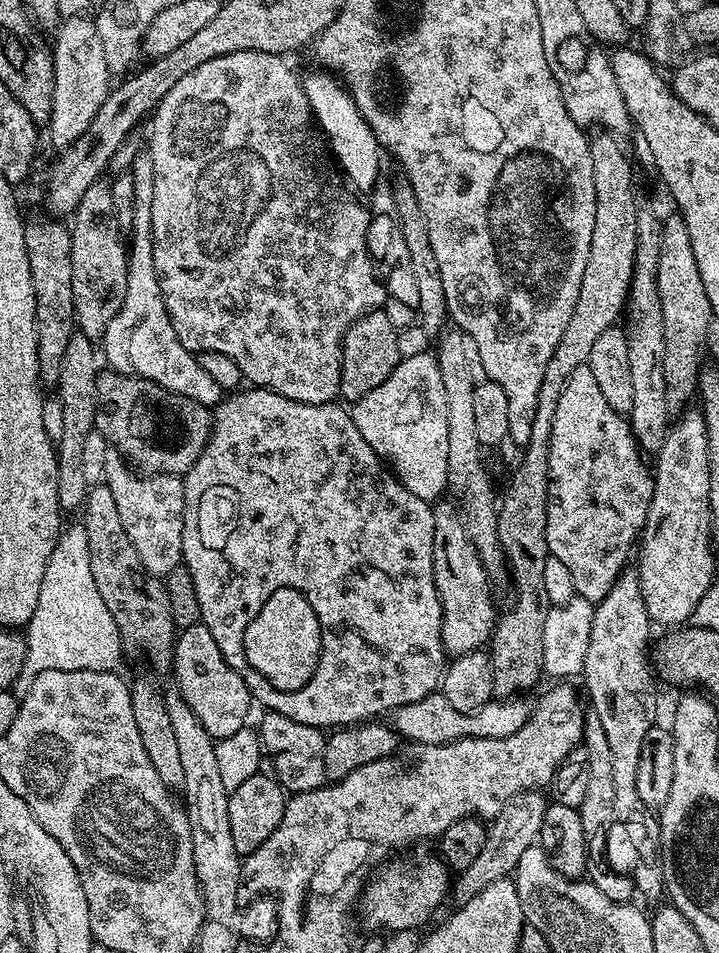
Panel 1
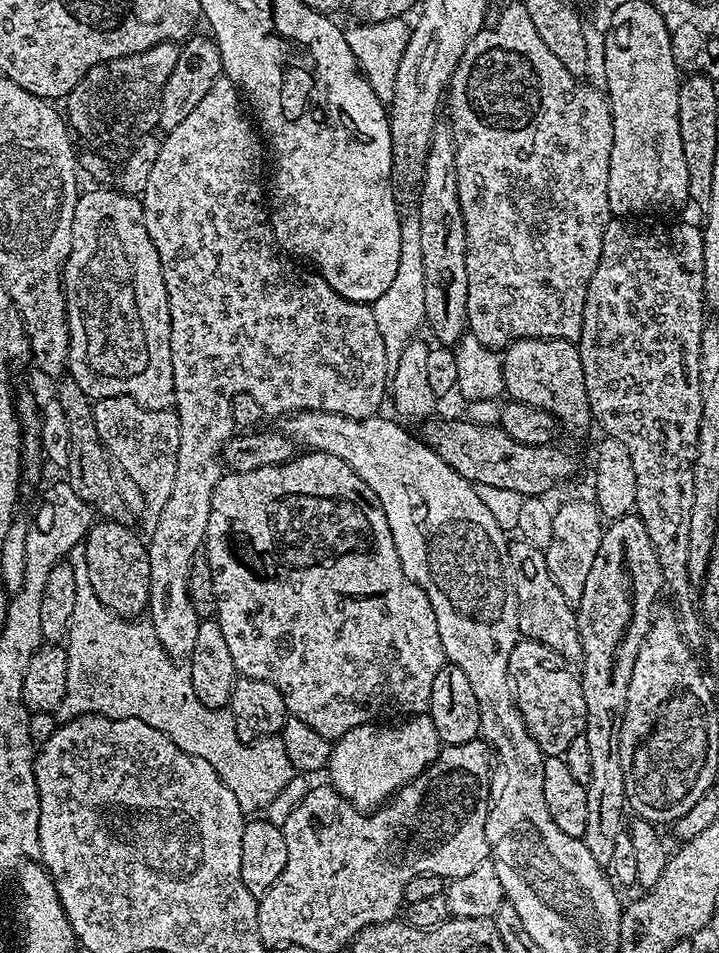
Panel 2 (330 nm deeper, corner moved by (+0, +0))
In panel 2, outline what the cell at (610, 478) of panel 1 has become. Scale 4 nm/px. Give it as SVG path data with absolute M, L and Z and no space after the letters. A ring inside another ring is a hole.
M513 340L503 349L504 391L523 404L541 408L558 421L561 429L580 432L593 423L586 398L579 347L571 340Z

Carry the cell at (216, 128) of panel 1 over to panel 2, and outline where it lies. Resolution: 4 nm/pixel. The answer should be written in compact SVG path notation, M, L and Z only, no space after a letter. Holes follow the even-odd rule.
M227 78L218 79L214 82L214 86L207 91L206 96L202 98L202 102L178 126L161 139L158 159L150 166L150 182L146 182L146 190L142 193L146 234L150 234L150 242L154 242L154 250L158 250L158 258L166 282L166 294L170 306L170 358L172 359L172 377L174 378L174 394L176 395L174 410L180 419L178 470L174 473L174 487L170 489L170 498L166 498L164 505L158 509L157 516L160 517L156 520L156 529L153 530L152 537L147 537L146 540L148 557L150 558L150 598L148 599L147 615L150 617L150 623L158 642L162 642L166 654L170 654L177 662L191 657L194 641L198 635L198 626L201 621L198 614L194 614L194 606L190 602L188 579L192 564L196 561L204 543L206 526L210 522L210 502L214 498L214 490L218 486L221 476L226 472L225 465L222 463L224 446L234 435L234 425L231 419L216 420L216 416L222 415L223 412L225 415L234 394L245 392L257 400L258 406L262 406L262 410L269 417L287 418L298 412L329 412L330 414L342 414L346 418L364 420L367 416L375 416L381 411L380 407L386 404L386 393L390 388L390 366L386 362L386 346L382 346L382 334L378 334L378 322L374 322L372 305L350 302L346 298L342 298L342 294L333 290L315 270L301 266L293 257L280 251L280 245L276 243L272 233L270 212L266 204L264 208L264 180L266 184L264 152L266 156L261 133L254 127L236 85Z

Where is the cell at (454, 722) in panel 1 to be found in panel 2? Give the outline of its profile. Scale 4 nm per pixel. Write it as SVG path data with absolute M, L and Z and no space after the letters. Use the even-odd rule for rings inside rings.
M519 639L510 650L510 666L508 676L512 680L512 693L516 696L516 705L526 722L526 730L538 742L540 751L545 757L563 756L566 746L574 742L574 738L582 735L584 723L586 722L586 698L582 694L580 677L575 671L570 669L569 661L563 660L550 646L546 646L537 640Z

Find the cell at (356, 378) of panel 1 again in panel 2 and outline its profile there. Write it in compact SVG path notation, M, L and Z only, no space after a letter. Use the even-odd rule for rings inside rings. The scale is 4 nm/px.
M468 420L423 421L422 440L442 458L452 470L462 475L474 486L486 485L498 489L514 490L526 496L541 496L556 484L572 475L576 464L570 453L556 444L526 446L515 442L505 431L490 424L477 424Z

